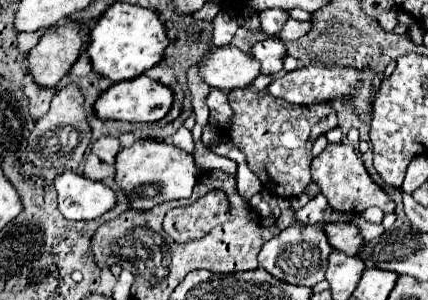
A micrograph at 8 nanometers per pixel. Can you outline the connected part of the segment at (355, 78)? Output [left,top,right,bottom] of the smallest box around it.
[267,67,373,121]

